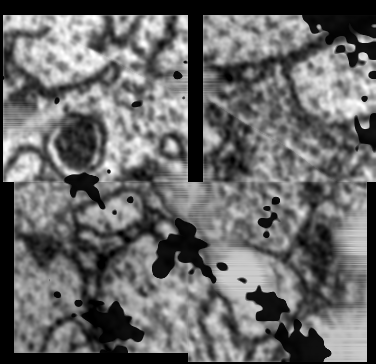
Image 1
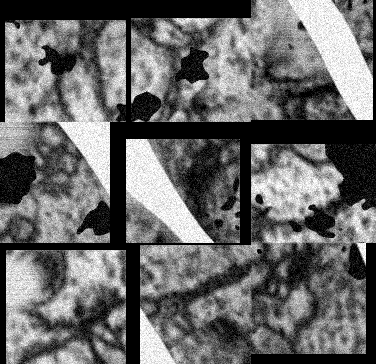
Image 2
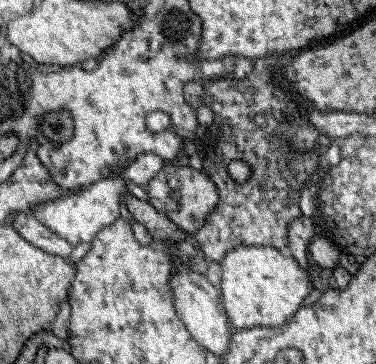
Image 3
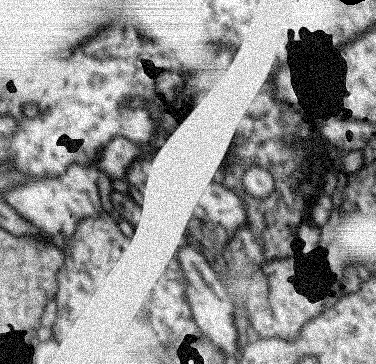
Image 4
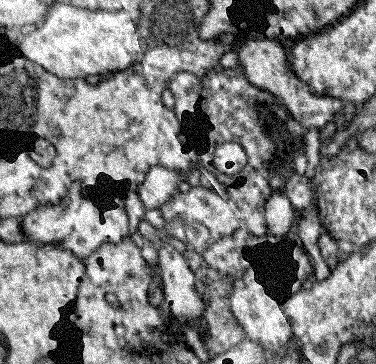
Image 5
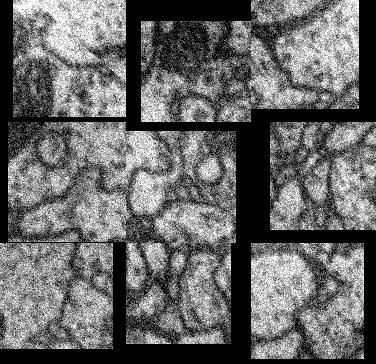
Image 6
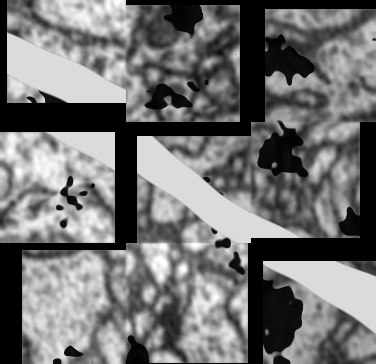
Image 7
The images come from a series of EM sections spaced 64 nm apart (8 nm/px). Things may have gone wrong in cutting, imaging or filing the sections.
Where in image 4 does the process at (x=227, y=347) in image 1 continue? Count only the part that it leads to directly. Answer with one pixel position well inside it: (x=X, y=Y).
(x=213, y=308)

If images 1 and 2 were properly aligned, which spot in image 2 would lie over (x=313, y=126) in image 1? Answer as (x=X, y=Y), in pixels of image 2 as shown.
(x=233, y=339)

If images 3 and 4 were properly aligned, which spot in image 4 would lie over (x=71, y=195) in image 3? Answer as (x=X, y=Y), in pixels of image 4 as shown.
(x=50, y=183)

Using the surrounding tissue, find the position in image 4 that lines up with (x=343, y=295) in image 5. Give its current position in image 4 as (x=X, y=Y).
(x=363, y=315)

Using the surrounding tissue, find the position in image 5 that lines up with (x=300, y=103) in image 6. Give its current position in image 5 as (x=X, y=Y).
(x=322, y=111)

